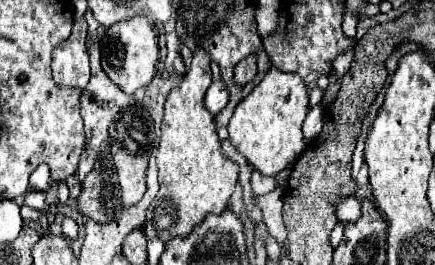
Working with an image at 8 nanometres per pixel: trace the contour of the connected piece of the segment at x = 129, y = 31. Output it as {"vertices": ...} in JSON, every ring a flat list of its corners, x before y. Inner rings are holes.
{"vertices":[[144,16,122,20,122,22,114,24,110,28,110,32,106,32,104,38,100,40,100,50,102,50,104,72,126,94,134,94,138,88,144,88,156,74,158,36,154,32,154,24]]}

